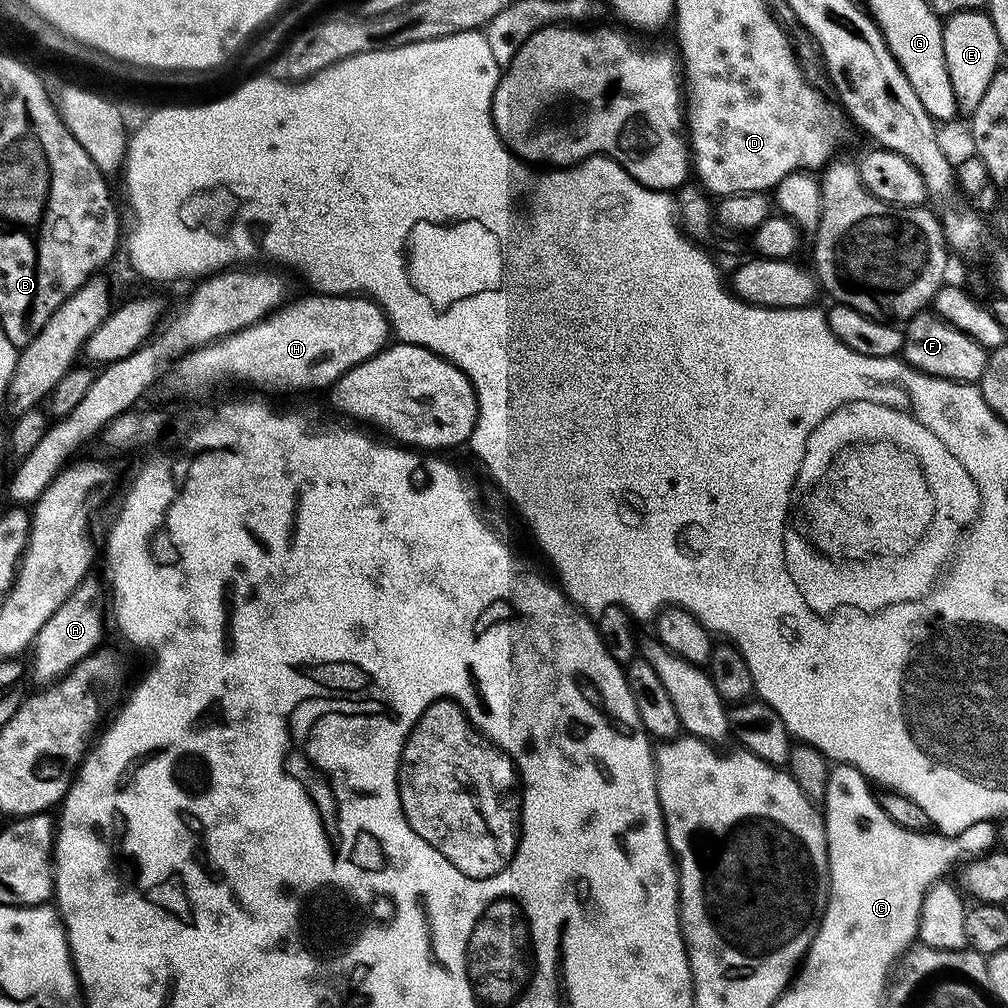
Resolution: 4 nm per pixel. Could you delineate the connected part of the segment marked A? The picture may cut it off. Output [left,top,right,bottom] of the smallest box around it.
[30,578,104,686]

